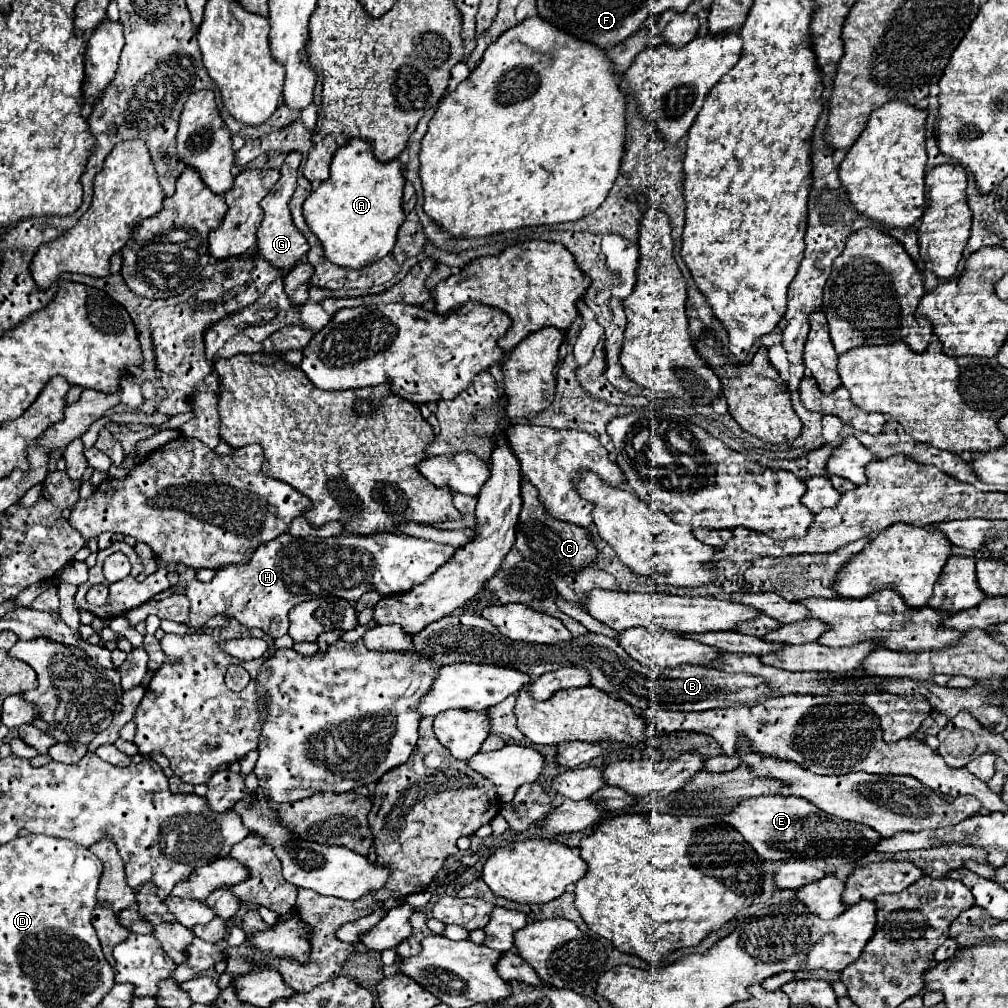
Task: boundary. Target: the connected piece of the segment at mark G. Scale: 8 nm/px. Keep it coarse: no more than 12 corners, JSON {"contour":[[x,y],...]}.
{"contour":[[301,152],[287,154],[281,178],[261,200],[259,256],[291,270],[309,244],[293,226],[289,200]]}

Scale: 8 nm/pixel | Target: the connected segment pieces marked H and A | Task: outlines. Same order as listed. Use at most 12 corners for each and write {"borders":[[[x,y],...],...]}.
{"borders":[[[281,534],[211,582],[187,626],[229,614],[271,638],[293,606],[427,582],[455,548]],[[357,138],[303,202],[323,256],[359,270],[405,220],[399,160]]]}

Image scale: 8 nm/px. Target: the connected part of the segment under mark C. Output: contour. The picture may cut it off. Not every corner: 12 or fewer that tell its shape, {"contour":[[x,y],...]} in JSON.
{"contour":[[521,482],[515,548],[541,572],[573,576],[597,558],[589,530],[545,512]]}

